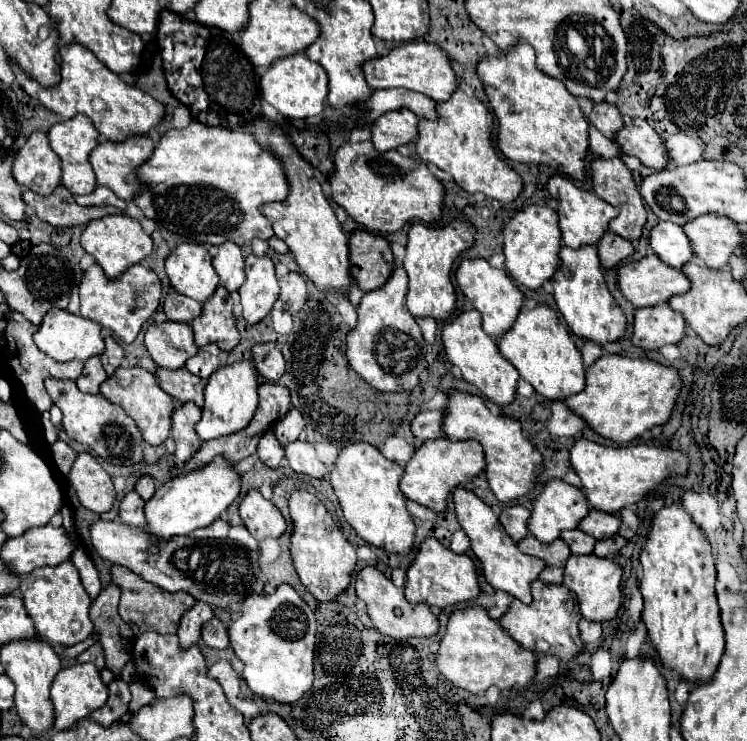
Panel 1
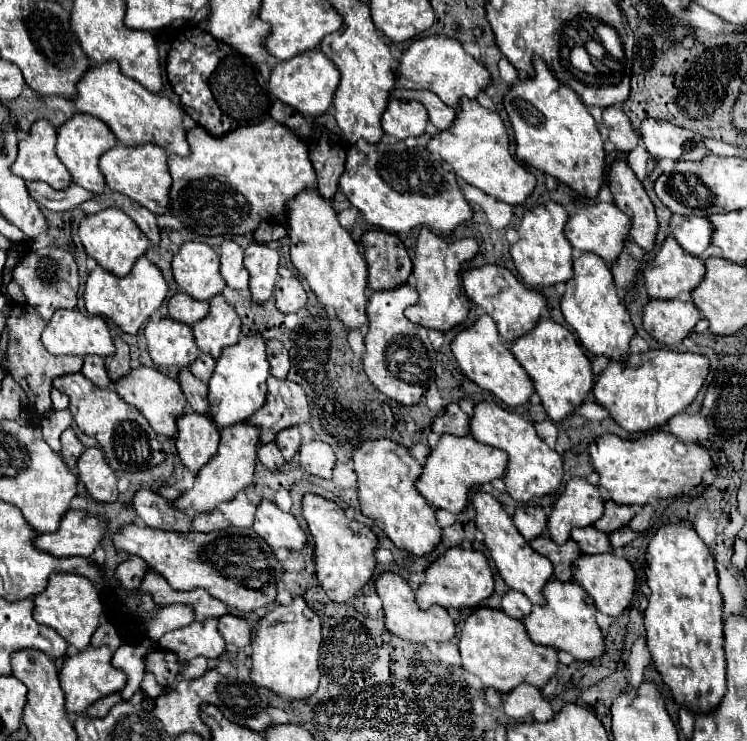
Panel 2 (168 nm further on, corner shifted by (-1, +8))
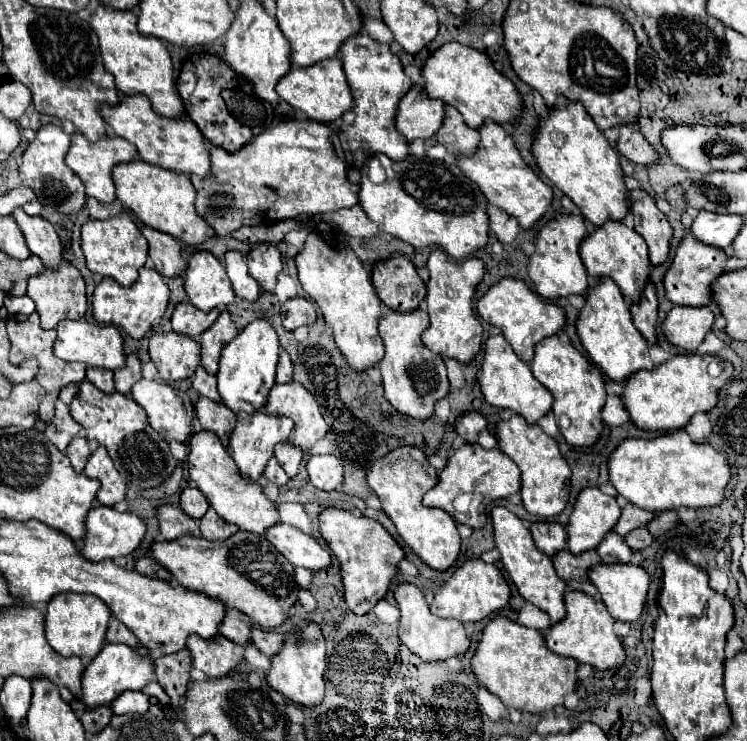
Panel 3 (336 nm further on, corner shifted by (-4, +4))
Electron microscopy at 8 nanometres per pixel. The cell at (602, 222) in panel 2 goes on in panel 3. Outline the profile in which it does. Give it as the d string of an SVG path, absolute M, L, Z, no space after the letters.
M608 221L604 227L598 227L594 233L590 233L582 245L580 245L580 257L584 261L584 267L588 269L588 275L594 279L610 277L622 291L622 295L638 303L640 295L648 283L650 275L650 259L648 259L648 247L644 239L624 223Z

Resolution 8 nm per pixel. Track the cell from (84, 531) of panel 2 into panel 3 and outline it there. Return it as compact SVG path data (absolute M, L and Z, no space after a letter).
M94 507L88 513L88 535L84 537L84 545L82 545L82 553L86 559L90 561L104 561L104 559L116 559L116 557L124 557L130 555L132 551L136 551L140 547L140 541L146 535L146 523L134 515L134 513L120 513L112 507Z

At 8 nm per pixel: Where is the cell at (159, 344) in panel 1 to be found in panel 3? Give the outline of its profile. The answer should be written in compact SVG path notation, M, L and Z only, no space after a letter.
M154 333L150 337L150 359L158 369L158 377L166 383L182 381L194 375L200 365L200 343L178 333Z

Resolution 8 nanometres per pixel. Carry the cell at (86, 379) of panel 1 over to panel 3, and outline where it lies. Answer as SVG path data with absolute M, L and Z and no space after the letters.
M88 367L88 371L86 371L86 379L88 379L92 385L96 385L98 389L106 391L106 393L116 391L116 389L114 389L114 373L108 371L108 369Z

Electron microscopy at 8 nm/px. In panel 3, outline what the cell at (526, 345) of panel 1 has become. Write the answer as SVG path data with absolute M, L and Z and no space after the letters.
M546 337L536 345L536 353L532 359L534 377L554 395L554 417L570 445L590 447L602 435L602 407L606 403L604 375L602 371L590 363L578 349L570 343L562 343L558 337Z

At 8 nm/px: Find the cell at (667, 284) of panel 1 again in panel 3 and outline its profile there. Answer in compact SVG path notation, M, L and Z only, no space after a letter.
M686 233L684 241L676 249L672 267L664 275L666 297L674 305L710 305L712 281L722 273L726 273L726 261L728 261L728 255L722 249L716 249L712 245L700 245L700 241L694 241L692 233Z

